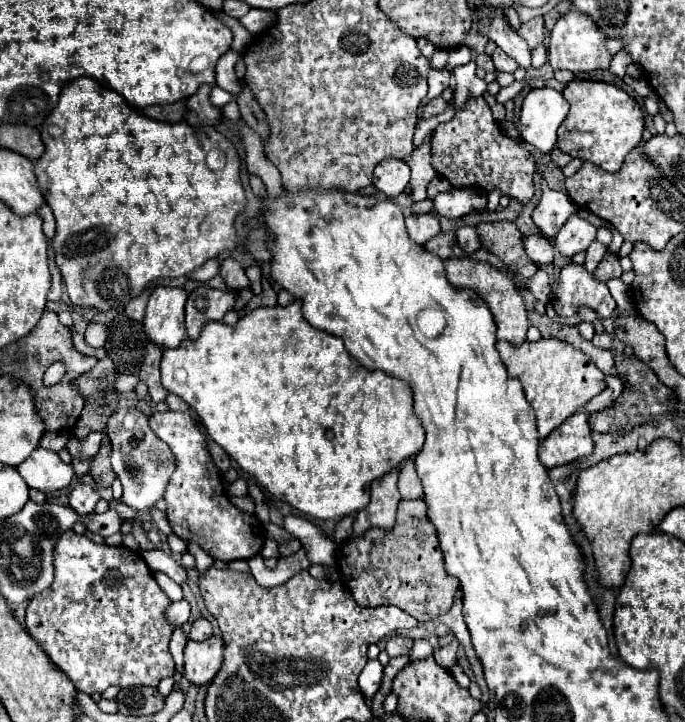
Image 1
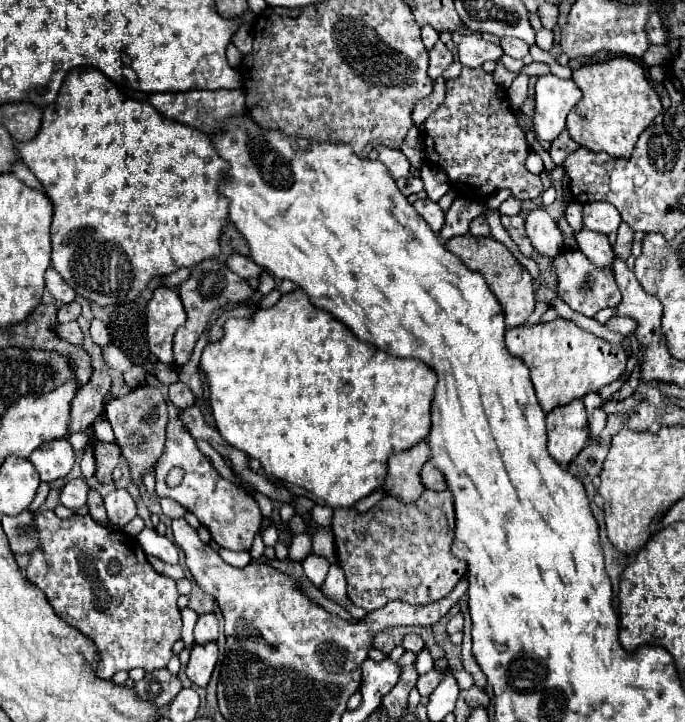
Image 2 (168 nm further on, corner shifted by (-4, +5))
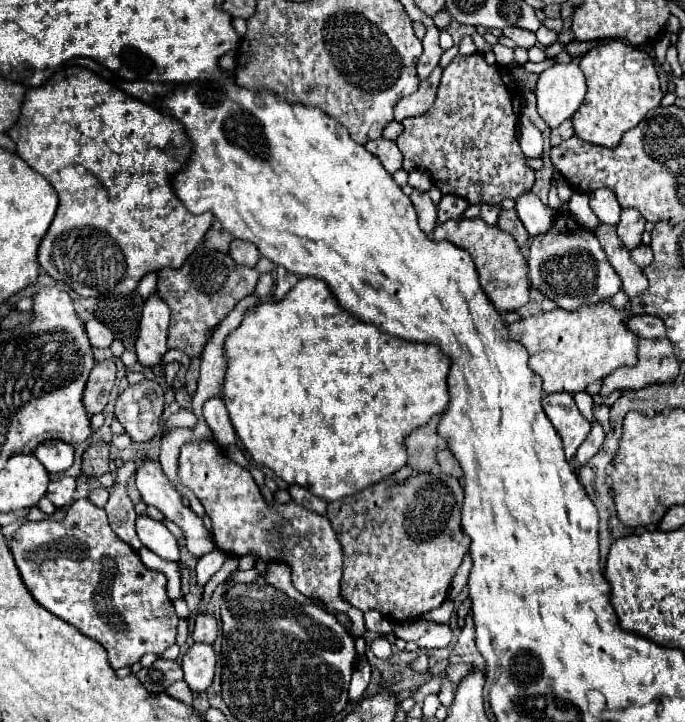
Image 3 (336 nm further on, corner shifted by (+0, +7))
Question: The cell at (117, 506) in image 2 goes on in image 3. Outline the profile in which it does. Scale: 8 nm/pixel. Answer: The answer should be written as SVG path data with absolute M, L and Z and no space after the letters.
M126 462L116 472L116 480L114 486L110 490L110 498L104 507L108 514L108 522L110 528L114 530L114 534L124 540L126 544L130 544L134 550L140 550L142 544L136 536L134 530L134 520L136 520L136 512L134 512L134 504L126 492L126 482L137 470L137 465L134 462Z

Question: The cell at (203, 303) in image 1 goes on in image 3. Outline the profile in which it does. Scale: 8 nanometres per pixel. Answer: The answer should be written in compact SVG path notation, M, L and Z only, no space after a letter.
M204 246L196 248L182 268L162 268L158 272L158 296L170 306L170 330L168 348L182 350L188 356L200 356L204 344L208 342L208 332L214 330L222 318L248 294L254 294L254 286L260 274L254 268L238 266L228 254L218 250L208 250Z

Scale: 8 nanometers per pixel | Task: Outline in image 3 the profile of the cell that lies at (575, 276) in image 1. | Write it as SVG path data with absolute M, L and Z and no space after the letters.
M558 214L550 232L532 240L528 266L532 284L564 310L578 310L610 300L622 288L620 276L610 266L596 236L592 232L580 232L580 226L568 214Z

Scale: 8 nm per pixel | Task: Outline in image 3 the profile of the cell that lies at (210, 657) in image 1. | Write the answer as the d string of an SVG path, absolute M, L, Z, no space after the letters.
M194 644L182 658L184 680L194 692L204 692L214 678L214 648L210 644Z

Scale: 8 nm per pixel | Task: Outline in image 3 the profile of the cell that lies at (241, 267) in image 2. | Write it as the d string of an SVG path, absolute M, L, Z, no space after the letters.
M232 240L228 254L230 254L232 260L236 260L236 264L242 264L246 268L252 268L260 260L260 254L258 254L256 246L248 244L248 242L242 242L242 240Z

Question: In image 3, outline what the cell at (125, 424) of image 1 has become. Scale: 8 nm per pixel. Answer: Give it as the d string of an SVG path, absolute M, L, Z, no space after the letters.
M150 378L130 384L114 404L116 420L134 442L148 442L160 432L162 410L164 392L160 384Z

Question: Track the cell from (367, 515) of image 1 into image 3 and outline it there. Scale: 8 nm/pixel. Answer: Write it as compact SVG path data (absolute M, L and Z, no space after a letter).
M436 414L426 426L414 430L406 438L406 452L408 452L408 466L414 472L430 472L436 466L436 450L446 448L446 442L436 434L440 414Z

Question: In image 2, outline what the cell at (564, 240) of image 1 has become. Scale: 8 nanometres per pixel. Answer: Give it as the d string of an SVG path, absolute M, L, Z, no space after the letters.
M588 202L584 204L584 226L598 230L602 234L616 232L620 226L620 212L608 202Z

